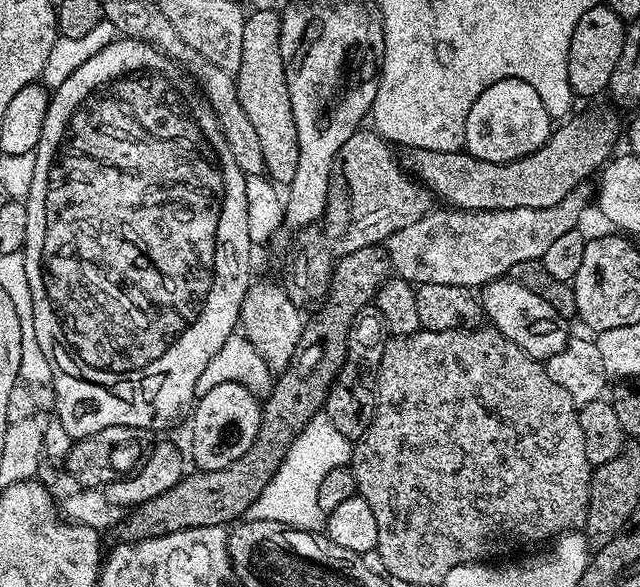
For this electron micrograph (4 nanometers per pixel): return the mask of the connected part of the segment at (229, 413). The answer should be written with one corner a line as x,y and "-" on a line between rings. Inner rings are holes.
226,383
198,396
190,412
190,419
194,466
201,471
220,471
233,465
233,461
237,461
237,457
241,457
241,453
253,445
263,420
263,409
256,392
245,389
245,385
240,383

